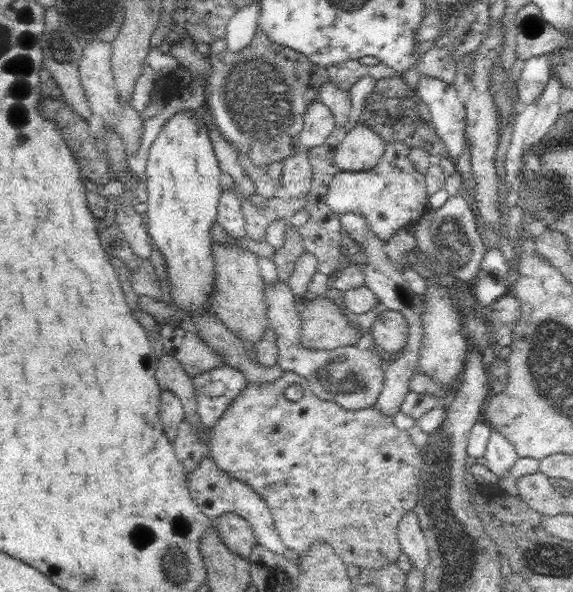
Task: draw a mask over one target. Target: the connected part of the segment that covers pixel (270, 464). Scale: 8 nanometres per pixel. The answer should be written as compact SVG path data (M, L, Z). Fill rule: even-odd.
M284 371L284 375L274 383L248 381L248 387L236 395L208 433L212 437L210 457L218 471L248 485L266 501L274 529L290 555L300 557L306 555L312 545L328 543L346 567L354 565L372 571L398 561L402 549L396 527L400 519L416 507L422 459L406 431L396 429L392 419L380 413L378 407L360 411L344 409L334 401L316 397L304 377ZM292 383L302 387L302 397L298 401L288 401L284 395L284 389Z

